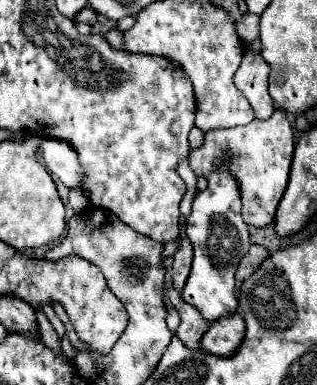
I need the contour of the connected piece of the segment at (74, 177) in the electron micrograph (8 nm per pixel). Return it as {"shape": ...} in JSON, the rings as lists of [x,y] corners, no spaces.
{"shape":[[[41,138],[39,152],[47,170],[67,186],[67,188],[81,188],[81,166],[77,162],[75,150],[57,138]]]}

